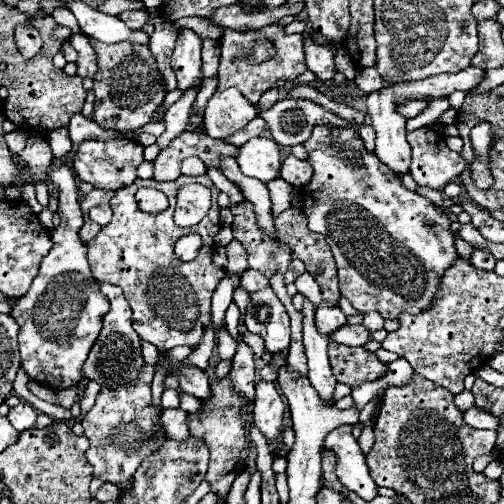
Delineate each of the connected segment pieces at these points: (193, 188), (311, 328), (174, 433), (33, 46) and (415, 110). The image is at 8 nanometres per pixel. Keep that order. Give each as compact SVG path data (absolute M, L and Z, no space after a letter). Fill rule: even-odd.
M188 183L178 190L174 222L182 228L198 224L210 210L210 190L199 183Z
M304 298L302 316L304 316L304 354L308 358L308 380L320 394L320 398L332 406L332 392L336 386L336 378L332 374L330 362L328 362L328 336L320 334L316 330L314 322L314 304Z
M176 408L176 410L162 410L160 414L160 424L164 426L166 438L174 438L174 440L184 440L190 436L188 432L188 424L186 424L186 412Z
M22 24L20 32L16 34L16 46L18 46L18 50L20 50L20 54L24 58L36 56L40 52L40 48L42 48L40 32L36 28L32 28L30 24Z
M410 98L408 102L400 102L400 114L404 114L404 118L414 118L428 106L428 102L428 98Z

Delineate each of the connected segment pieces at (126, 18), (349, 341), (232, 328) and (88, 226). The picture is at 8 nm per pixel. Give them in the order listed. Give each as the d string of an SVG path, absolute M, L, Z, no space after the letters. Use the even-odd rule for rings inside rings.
M130 10L130 12L120 12L118 18L132 30L140 30L142 24L150 18L150 14L146 10Z
M344 324L340 330L334 330L330 334L332 342L338 344L346 344L346 346L364 346L370 338L368 338L368 330L362 324Z
M232 304L232 306L226 310L226 316L224 316L226 328L228 328L228 332L232 334L232 338L238 338L238 318L240 318L240 310Z
M86 220L82 230L80 230L80 238L82 238L82 242L90 242L98 232L100 232L100 224L96 224L92 220Z

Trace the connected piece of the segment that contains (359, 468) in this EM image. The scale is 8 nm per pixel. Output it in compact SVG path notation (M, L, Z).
M352 426L334 428L326 436L326 448L338 456L336 474L348 490L356 492L364 500L372 500L374 496L378 496L378 486L368 472L356 438L352 436Z

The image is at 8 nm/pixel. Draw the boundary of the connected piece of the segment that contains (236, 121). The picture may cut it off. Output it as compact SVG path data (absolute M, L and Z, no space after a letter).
M236 88L214 92L204 110L206 134L212 138L228 138L256 118L256 108Z

